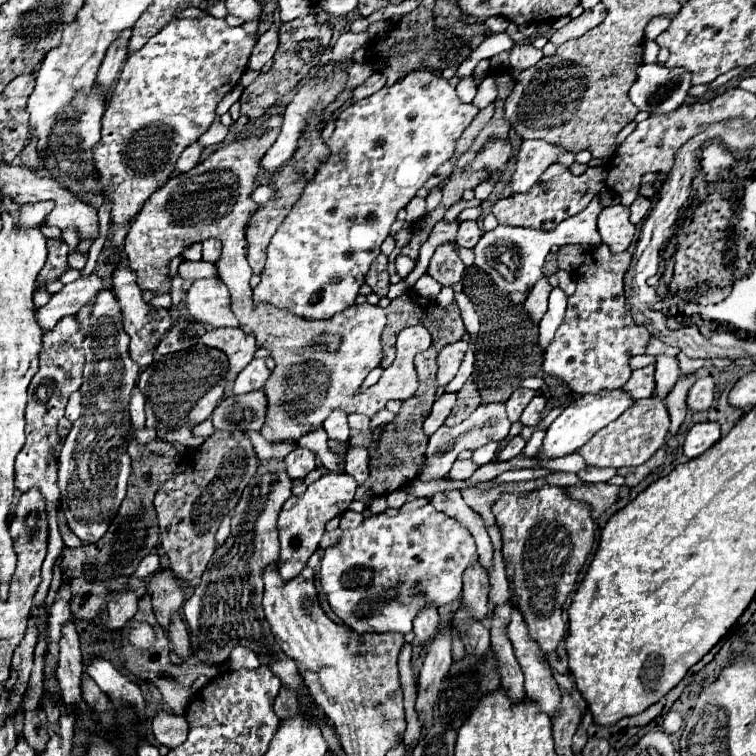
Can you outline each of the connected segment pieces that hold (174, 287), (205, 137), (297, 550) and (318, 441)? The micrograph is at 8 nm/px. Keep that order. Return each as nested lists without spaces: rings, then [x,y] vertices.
[[[178,274],[171,281],[171,298],[172,305],[178,305],[184,299],[184,292],[182,290],[184,280]]]
[[[216,116],[216,120],[210,124],[210,128],[198,138],[198,144],[200,144],[202,148],[214,146],[214,144],[222,142],[222,140],[226,138],[226,134],[228,134],[228,126],[224,126],[224,124],[220,122],[220,118]]]
[[[328,472],[322,478],[318,478],[316,482],[312,482],[302,496],[290,496],[284,502],[284,506],[278,514],[278,540],[280,540],[278,574],[284,580],[292,580],[294,576],[298,576],[306,568],[308,558],[318,548],[318,542],[324,534],[326,522],[348,510],[350,502],[354,500],[356,486],[358,484],[350,474],[346,474],[346,472],[342,472],[342,474]]]
[[[312,430],[310,434],[302,436],[302,438],[298,440],[298,446],[310,450],[310,452],[322,462],[322,466],[324,466],[326,470],[336,468],[336,456],[332,454],[332,450],[330,450],[330,446],[328,446],[328,436],[326,436],[324,430]]]

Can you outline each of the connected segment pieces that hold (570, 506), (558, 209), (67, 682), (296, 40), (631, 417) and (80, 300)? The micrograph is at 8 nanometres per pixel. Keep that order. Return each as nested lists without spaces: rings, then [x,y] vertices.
[[[546,484],[526,494],[500,494],[500,498],[492,504],[492,514],[496,516],[496,524],[502,532],[502,554],[506,558],[506,572],[512,578],[518,602],[516,608],[528,624],[530,638],[540,646],[540,650],[544,650],[544,654],[550,654],[566,636],[562,612],[570,592],[576,586],[576,578],[594,546],[594,522],[590,518],[590,506],[570,498],[564,488]]]
[[[552,164],[540,176],[538,182],[544,184],[544,192],[546,192],[546,198],[542,198],[542,204],[536,204],[536,184],[534,184],[532,190],[526,192],[526,194],[514,194],[510,198],[498,200],[492,208],[492,214],[496,216],[496,220],[504,226],[554,230],[562,220],[566,220],[572,214],[578,214],[580,210],[584,210],[586,204],[590,202],[590,198],[594,198],[594,194],[598,194],[604,188],[606,168],[604,166],[594,166],[594,168],[588,168],[582,176],[572,176],[572,172],[568,168],[564,168],[562,164]]]
[[[66,622],[62,626],[56,678],[58,678],[60,690],[62,690],[62,698],[66,698],[66,702],[74,702],[74,706],[80,702],[80,694],[82,694],[80,676],[82,676],[80,638],[78,638],[74,622]]]
[[[274,10],[274,24],[280,24],[278,32],[280,32],[280,42],[278,42],[278,50],[272,58],[272,64],[268,68],[268,72],[260,74],[248,88],[244,88],[240,102],[242,102],[242,114],[246,114],[250,120],[260,118],[278,98],[282,98],[286,92],[290,92],[308,72],[312,66],[322,66],[328,60],[328,44],[332,38],[332,30],[326,24],[316,24],[314,14],[306,14],[298,20],[292,22],[282,22],[278,18],[278,10]]]
[[[646,398],[638,400],[630,410],[620,414],[614,422],[598,430],[584,446],[578,448],[578,454],[586,460],[588,466],[640,466],[646,460],[650,460],[658,448],[664,446],[666,436],[670,428],[670,416],[666,410],[666,404],[660,398]]]
[[[96,274],[80,276],[56,292],[46,306],[38,310],[38,324],[44,330],[54,328],[62,316],[74,316],[84,304],[88,304],[102,290],[102,278]]]

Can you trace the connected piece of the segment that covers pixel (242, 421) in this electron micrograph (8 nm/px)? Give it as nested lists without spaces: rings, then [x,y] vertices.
[[[262,390],[228,396],[212,414],[214,428],[220,430],[260,430],[266,416],[266,396]]]

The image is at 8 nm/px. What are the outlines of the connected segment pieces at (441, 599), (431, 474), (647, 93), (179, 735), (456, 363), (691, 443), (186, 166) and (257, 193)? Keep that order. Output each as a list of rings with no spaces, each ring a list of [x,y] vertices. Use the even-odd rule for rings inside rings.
[[[428,502],[426,506],[388,518],[384,514],[374,514],[364,520],[356,530],[342,532],[340,542],[334,548],[328,548],[320,562],[320,582],[328,596],[328,602],[334,614],[354,632],[412,632],[412,622],[416,614],[428,606],[440,608],[452,604],[460,598],[462,576],[466,568],[478,562],[478,552],[470,530],[456,518],[436,512]]]
[[[482,404],[478,406],[464,422],[460,422],[458,426],[440,426],[430,438],[428,438],[428,448],[426,448],[426,460],[420,468],[418,480],[422,482],[430,482],[430,480],[440,480],[446,478],[446,474],[450,472],[450,466],[454,464],[456,456],[462,450],[476,450],[488,442],[500,442],[508,436],[510,432],[510,420],[506,416],[506,408],[504,404]]]
[[[642,64],[638,78],[628,90],[632,104],[648,114],[668,114],[684,104],[692,76],[686,68],[666,68],[664,64]]]
[[[158,712],[152,720],[152,730],[154,736],[160,744],[174,748],[176,744],[180,744],[182,740],[186,740],[186,732],[188,732],[188,724],[184,716],[174,716],[168,712]]]
[[[460,340],[460,342],[454,342],[454,344],[446,344],[440,350],[440,354],[438,354],[438,374],[436,374],[436,380],[438,380],[440,386],[446,386],[456,376],[466,348],[468,348],[468,342]]]
[[[700,422],[700,424],[694,424],[690,428],[690,432],[686,434],[686,440],[684,440],[684,454],[688,458],[696,458],[700,456],[702,452],[706,452],[714,442],[720,440],[720,424],[716,422]]]
[[[190,144],[178,158],[176,162],[176,172],[186,172],[190,170],[194,164],[198,164],[200,160],[200,154],[202,154],[202,148],[198,144]]]
[[[262,184],[262,186],[258,186],[258,188],[254,190],[254,194],[252,194],[252,196],[254,196],[254,202],[262,206],[262,204],[274,200],[274,194],[276,194],[274,190],[276,190],[276,188],[270,186],[270,184]]]

